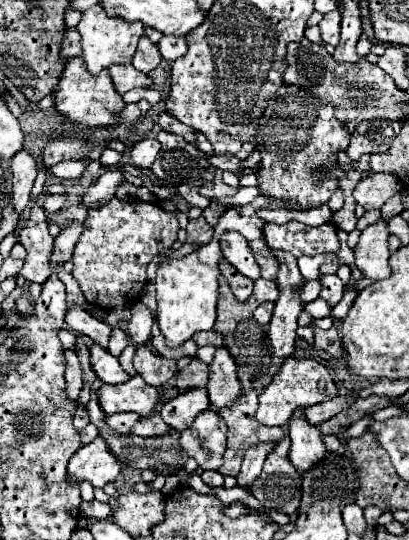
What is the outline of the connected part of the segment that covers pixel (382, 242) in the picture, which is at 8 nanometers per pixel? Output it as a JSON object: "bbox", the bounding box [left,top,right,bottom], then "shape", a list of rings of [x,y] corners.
{"bbox":[355,219,391,279],"shape":[[[379,219],[361,231],[361,239],[355,247],[355,265],[367,279],[387,279],[391,275],[389,259],[389,229],[387,221]]]}

